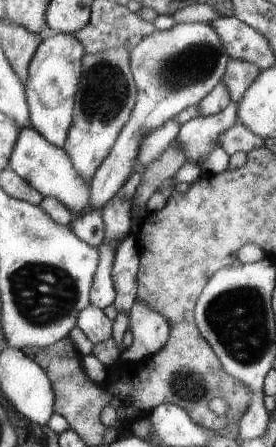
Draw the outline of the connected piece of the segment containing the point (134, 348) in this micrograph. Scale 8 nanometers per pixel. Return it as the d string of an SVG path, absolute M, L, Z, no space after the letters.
M135 300L134 304L130 306L130 314L127 317L129 318L129 329L132 333L132 344L127 349L122 348L119 358L123 361L141 362L158 352L159 348L162 348L168 338L168 322L158 312L148 310L148 306L140 300Z

